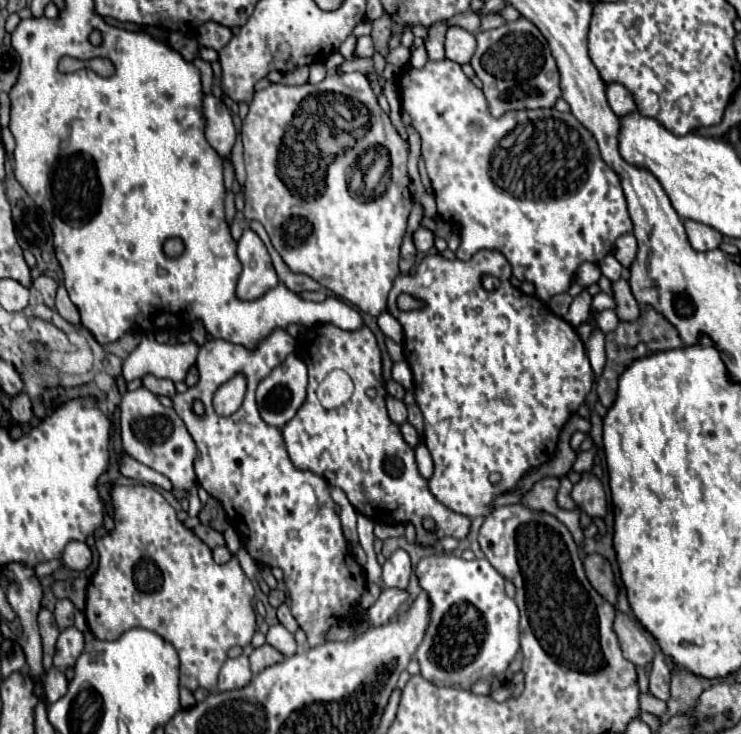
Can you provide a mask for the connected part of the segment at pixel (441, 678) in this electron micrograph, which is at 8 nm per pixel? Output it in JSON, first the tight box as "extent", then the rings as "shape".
{"extent":[416,554,520,688],"shape":[[[434,554],[422,558],[418,562],[416,574],[422,590],[428,592],[428,598],[432,600],[432,622],[428,626],[424,642],[416,650],[420,674],[436,686],[452,688],[472,688],[478,680],[484,680],[488,676],[502,676],[520,648],[518,606],[504,594],[502,574],[486,558],[464,560],[454,554]]]}

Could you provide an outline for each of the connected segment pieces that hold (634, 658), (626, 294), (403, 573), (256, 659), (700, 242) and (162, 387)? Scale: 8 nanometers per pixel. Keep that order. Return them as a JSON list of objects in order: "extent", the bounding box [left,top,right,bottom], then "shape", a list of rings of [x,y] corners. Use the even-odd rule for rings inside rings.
[{"extent":[614,612,654,666],"shape":[[[616,612],[614,628],[620,638],[622,652],[630,662],[634,662],[636,666],[646,666],[654,660],[652,644],[648,642],[648,638],[642,634],[642,630],[636,626],[636,622],[630,616]]]},{"extent":[612,278,640,320],"shape":[[[620,278],[612,284],[612,294],[614,294],[618,318],[620,320],[636,320],[636,316],[640,314],[640,306],[634,300],[634,296],[630,292],[630,286],[624,278]]]},{"extent":[382,550,412,588],"shape":[[[396,550],[386,562],[384,562],[384,574],[382,574],[382,586],[392,588],[406,588],[408,586],[408,578],[412,574],[412,566],[410,566],[410,556],[406,550]]]},{"extent":[250,644,284,674],"shape":[[[264,644],[260,648],[254,648],[254,652],[250,654],[250,670],[256,674],[272,664],[278,664],[280,660],[284,660],[284,656],[270,644]]]},{"extent":[684,220,722,250],"shape":[[[684,220],[684,228],[692,248],[696,250],[714,250],[722,244],[722,234],[714,228],[708,228],[706,224],[700,224],[696,220]]]},{"extent":[142,374,176,398],"shape":[[[148,374],[148,376],[142,378],[142,382],[144,382],[144,386],[146,386],[150,392],[154,392],[156,396],[158,396],[158,394],[162,394],[162,396],[170,396],[170,398],[176,396],[174,382],[168,380],[168,378],[156,378],[156,376]]]}]

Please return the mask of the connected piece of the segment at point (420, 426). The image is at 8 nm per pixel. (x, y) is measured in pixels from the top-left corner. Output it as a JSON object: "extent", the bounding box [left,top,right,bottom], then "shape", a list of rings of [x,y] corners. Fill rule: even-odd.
{"extent":[408,404,424,436],"shape":[[[416,404],[408,406],[408,422],[418,430],[418,434],[422,436],[422,430],[424,430],[424,422],[422,422],[422,412]]]}

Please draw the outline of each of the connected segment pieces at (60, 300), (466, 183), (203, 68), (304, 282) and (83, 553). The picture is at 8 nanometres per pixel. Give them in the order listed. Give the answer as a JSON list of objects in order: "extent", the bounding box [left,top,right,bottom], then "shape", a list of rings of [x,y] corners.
[{"extent":[56,286,80,324],"shape":[[[64,286],[58,288],[56,292],[56,310],[62,314],[62,318],[66,318],[72,324],[80,324],[80,316],[78,316],[78,308],[72,304],[72,300],[68,298],[68,292]]]},{"extent":[400,60,632,302],"shape":[[[428,60],[424,68],[416,70],[412,66],[402,68],[400,72],[400,102],[402,108],[406,110],[406,114],[412,118],[414,128],[420,134],[420,142],[422,142],[422,156],[426,160],[426,170],[428,170],[428,178],[430,178],[430,188],[432,188],[432,196],[438,204],[438,214],[442,218],[450,218],[452,224],[458,226],[460,230],[460,248],[456,250],[456,256],[460,260],[470,260],[478,250],[488,248],[488,250],[498,250],[506,256],[506,260],[512,266],[512,274],[522,282],[528,280],[536,286],[536,296],[544,302],[548,302],[554,294],[560,292],[568,292],[568,288],[574,282],[574,272],[578,270],[578,266],[582,262],[600,262],[604,256],[608,256],[614,250],[614,242],[618,236],[632,232],[632,220],[628,214],[628,206],[626,206],[626,198],[620,186],[620,178],[616,176],[616,172],[602,160],[596,142],[588,142],[588,130],[570,114],[570,112],[558,112],[556,108],[538,108],[538,110],[512,110],[506,112],[500,118],[494,118],[488,110],[488,102],[482,94],[480,88],[476,88],[470,78],[462,72],[460,64],[450,62],[450,60]]]},{"extent":[194,60,212,94],"shape":[[[194,60],[194,66],[200,70],[202,74],[202,90],[208,94],[210,86],[212,86],[212,66],[204,60]]]},{"extent":[270,246,322,292],"shape":[[[270,246],[270,256],[272,256],[272,264],[274,264],[276,272],[278,272],[278,278],[280,278],[292,292],[300,292],[300,290],[320,290],[320,288],[322,288],[314,278],[310,278],[310,276],[306,276],[306,274],[292,274],[292,272],[288,272],[288,268],[286,268],[286,264],[282,262],[280,254],[278,254],[272,246]]]},{"extent":[62,540,92,572],"shape":[[[74,540],[74,542],[70,542],[66,546],[62,560],[70,570],[80,572],[80,570],[86,570],[92,564],[92,552],[84,542],[76,542]]]}]

